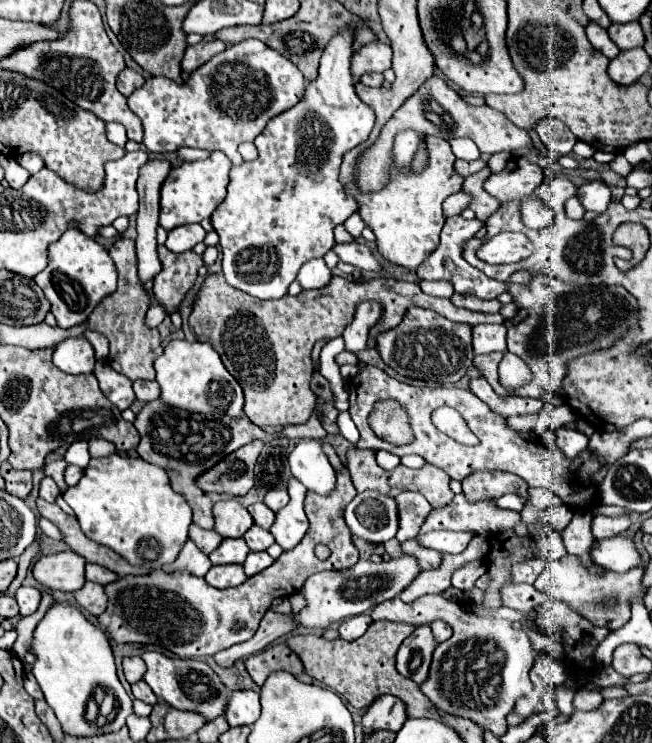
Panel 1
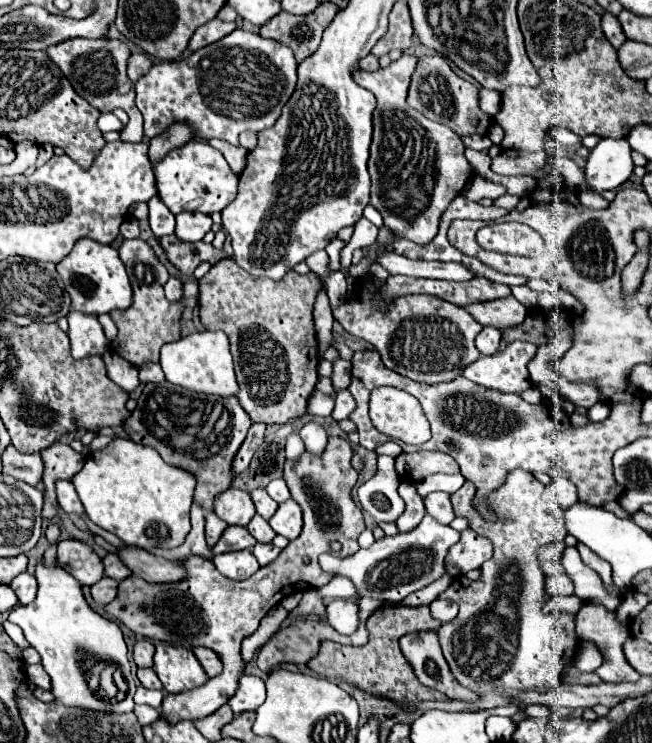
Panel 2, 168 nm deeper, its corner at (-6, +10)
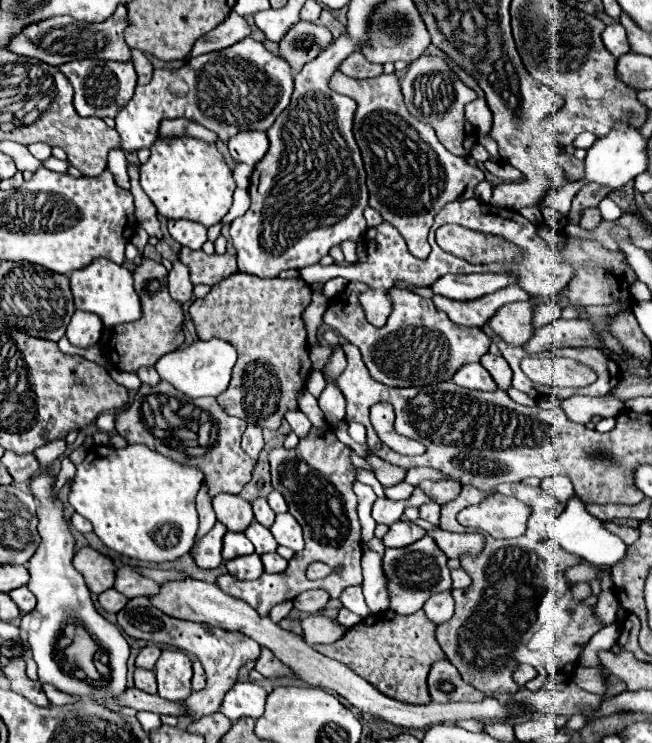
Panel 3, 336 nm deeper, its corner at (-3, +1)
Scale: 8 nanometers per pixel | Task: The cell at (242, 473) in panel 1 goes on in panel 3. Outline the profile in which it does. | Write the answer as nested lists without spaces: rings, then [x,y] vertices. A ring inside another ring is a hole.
[[[248,427],[244,437],[242,437],[242,449],[252,457],[252,459],[258,459],[258,453],[262,451],[264,447],[264,441],[262,441],[262,429],[260,427]]]

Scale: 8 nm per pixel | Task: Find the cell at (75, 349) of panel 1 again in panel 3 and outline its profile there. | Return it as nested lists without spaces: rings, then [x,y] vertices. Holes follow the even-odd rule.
[[[76,311],[66,329],[66,337],[74,347],[88,349],[98,343],[102,329],[104,329],[104,325],[98,315],[86,313],[86,311]]]

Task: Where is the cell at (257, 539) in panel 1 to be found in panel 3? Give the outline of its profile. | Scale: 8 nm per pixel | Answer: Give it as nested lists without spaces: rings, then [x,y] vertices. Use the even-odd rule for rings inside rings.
[[[254,521],[254,523],[244,531],[244,535],[252,541],[252,545],[254,545],[254,549],[256,549],[258,555],[276,551],[276,547],[278,547],[278,543],[274,541],[270,529],[266,529],[264,525],[260,525],[258,521]]]

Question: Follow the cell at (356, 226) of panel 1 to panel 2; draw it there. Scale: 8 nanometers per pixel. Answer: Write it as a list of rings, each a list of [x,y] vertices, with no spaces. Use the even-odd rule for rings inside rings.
[[[361,218],[355,224],[355,232],[351,236],[351,240],[345,244],[345,248],[341,250],[341,270],[351,266],[351,254],[357,248],[369,248],[377,244],[377,226],[371,224],[367,218]]]

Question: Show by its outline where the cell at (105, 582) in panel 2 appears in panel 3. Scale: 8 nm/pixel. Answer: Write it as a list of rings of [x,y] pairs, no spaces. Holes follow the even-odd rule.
[[[108,589],[108,591],[104,591],[104,593],[98,595],[98,603],[108,613],[118,613],[128,603],[128,597],[124,597],[122,593],[118,593],[116,589]]]

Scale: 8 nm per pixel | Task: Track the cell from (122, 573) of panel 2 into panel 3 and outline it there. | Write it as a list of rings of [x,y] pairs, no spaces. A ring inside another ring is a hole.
[[[122,565],[120,569],[116,569],[116,583],[114,589],[120,591],[122,595],[130,597],[140,597],[140,595],[154,595],[158,591],[158,583],[152,579],[146,579],[142,575],[138,575],[136,571],[132,571],[128,565]]]

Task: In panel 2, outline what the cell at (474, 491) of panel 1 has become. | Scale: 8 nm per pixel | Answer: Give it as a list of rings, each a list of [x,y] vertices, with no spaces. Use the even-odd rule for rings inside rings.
[[[513,470],[507,474],[505,484],[493,494],[493,500],[497,504],[497,512],[505,518],[505,522],[483,522],[475,508],[471,506],[475,496],[475,486],[465,480],[465,484],[451,494],[451,504],[455,516],[465,516],[469,522],[469,528],[475,532],[487,536],[493,542],[493,558],[487,560],[487,568],[481,566],[481,578],[475,582],[469,582],[469,586],[463,586],[461,580],[453,580],[451,586],[441,594],[441,598],[453,600],[459,604],[459,614],[451,622],[443,624],[439,628],[439,644],[443,648],[443,656],[451,666],[451,672],[455,678],[475,690],[477,694],[485,694],[487,690],[493,690],[495,686],[503,688],[515,688],[515,690],[531,690],[533,688],[555,688],[566,684],[562,679],[562,668],[577,656],[579,650],[579,638],[575,634],[575,614],[569,612],[553,612],[545,614],[543,606],[547,602],[545,594],[545,572],[539,566],[537,550],[551,542],[561,542],[565,538],[563,522],[555,518],[555,514],[563,514],[559,506],[551,500],[543,500],[543,484],[535,480],[533,474],[525,470]],[[543,584],[543,586],[541,586]],[[531,586],[541,586],[539,592],[529,590]],[[559,622],[559,628],[557,628]]]

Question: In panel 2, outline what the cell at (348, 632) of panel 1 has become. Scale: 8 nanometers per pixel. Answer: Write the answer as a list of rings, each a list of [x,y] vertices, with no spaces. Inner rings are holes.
[[[333,600],[327,604],[327,618],[329,624],[339,634],[353,634],[357,630],[357,602],[355,600]]]

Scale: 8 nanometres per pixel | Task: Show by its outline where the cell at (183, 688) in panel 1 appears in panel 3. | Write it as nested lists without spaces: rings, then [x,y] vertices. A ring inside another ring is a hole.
[[[164,649],[156,663],[158,695],[168,701],[184,701],[192,693],[192,661],[182,651]]]

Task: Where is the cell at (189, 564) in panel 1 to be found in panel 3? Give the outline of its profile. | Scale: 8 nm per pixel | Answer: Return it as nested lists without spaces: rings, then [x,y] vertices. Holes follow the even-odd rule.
[[[202,487],[202,489],[198,491],[198,495],[196,495],[196,511],[198,511],[200,525],[198,525],[198,533],[196,533],[194,545],[196,545],[198,539],[202,539],[202,537],[206,535],[206,531],[216,523],[216,515],[214,515],[210,497],[208,497],[208,493],[206,493],[206,487]]]

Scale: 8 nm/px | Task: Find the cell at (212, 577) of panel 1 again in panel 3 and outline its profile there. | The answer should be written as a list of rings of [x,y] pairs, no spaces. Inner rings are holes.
[[[252,553],[252,555],[244,555],[244,557],[236,557],[236,559],[230,559],[230,561],[224,561],[228,573],[234,577],[234,579],[240,579],[240,581],[252,581],[252,579],[258,579],[264,569],[262,569],[262,561],[260,561],[260,555]]]

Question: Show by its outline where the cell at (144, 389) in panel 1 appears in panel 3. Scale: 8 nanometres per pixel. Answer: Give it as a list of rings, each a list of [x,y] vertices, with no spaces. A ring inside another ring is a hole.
[[[142,367],[142,369],[138,371],[138,377],[140,377],[140,381],[146,383],[146,385],[158,385],[158,383],[160,383],[158,371],[156,371],[154,367]]]

